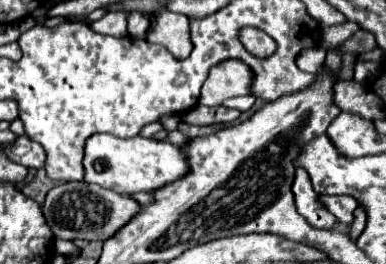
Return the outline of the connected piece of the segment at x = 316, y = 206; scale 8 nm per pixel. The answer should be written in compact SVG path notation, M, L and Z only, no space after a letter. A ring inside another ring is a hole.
M297 168L295 172L295 182L293 182L293 196L299 214L313 226L313 228L333 228L337 218L325 210L325 206L319 202L317 192L311 188L309 174L305 168Z

